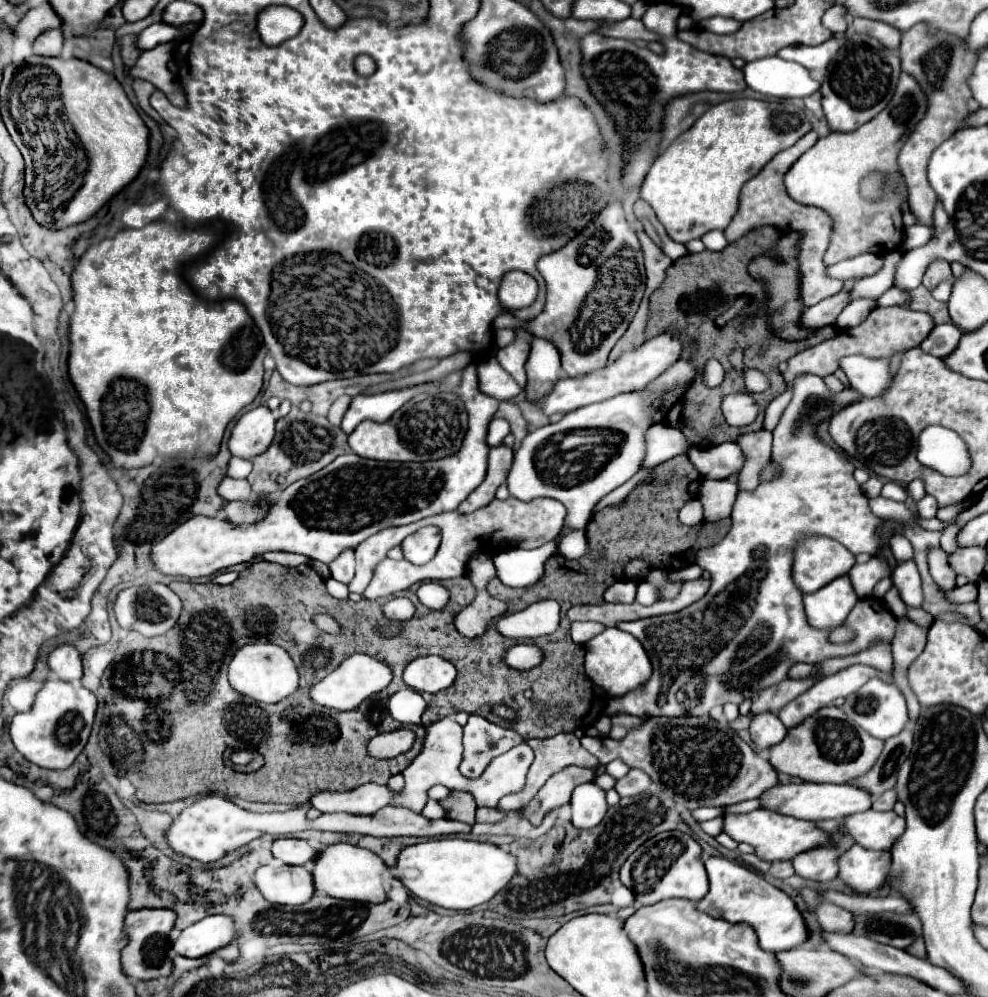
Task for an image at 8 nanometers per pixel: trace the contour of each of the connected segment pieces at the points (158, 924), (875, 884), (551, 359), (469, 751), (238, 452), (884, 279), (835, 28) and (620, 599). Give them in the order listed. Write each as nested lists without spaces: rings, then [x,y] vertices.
[[[137,909],[125,915],[127,945],[121,949],[123,973],[133,981],[149,981],[171,973],[171,939],[169,933],[175,923],[175,913],[169,909]]]
[[[853,843],[839,857],[839,879],[855,893],[867,895],[889,883],[889,867],[889,851],[871,851],[859,843]]]
[[[535,337],[531,341],[531,353],[527,359],[527,397],[529,399],[539,399],[549,389],[553,383],[561,377],[561,363],[559,363],[559,353],[551,345],[551,341],[543,337]]]
[[[469,715],[463,733],[465,751],[459,771],[465,777],[479,777],[495,757],[525,741],[511,727],[491,723],[481,715]]]
[[[261,405],[237,421],[229,439],[229,451],[241,459],[257,457],[269,449],[273,435],[275,417],[269,407]]]
[[[891,251],[889,255],[885,255],[883,269],[877,275],[873,275],[873,277],[859,279],[853,285],[851,293],[849,293],[849,301],[855,301],[855,299],[877,299],[877,297],[881,297],[893,285],[893,273],[895,273],[895,265],[899,263],[899,259],[901,259],[899,251]]]
[[[833,5],[833,7],[829,7],[829,11],[825,11],[821,21],[831,33],[845,33],[847,23],[845,23],[843,15],[845,15],[845,9],[841,9],[841,5]]]
[[[617,581],[605,591],[605,601],[609,603],[633,603],[637,583],[635,581]]]

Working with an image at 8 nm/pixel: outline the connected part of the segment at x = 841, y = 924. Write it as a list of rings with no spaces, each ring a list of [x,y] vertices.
[[[821,903],[815,909],[815,915],[817,915],[821,927],[825,931],[829,931],[829,933],[849,935],[849,933],[855,931],[855,917],[849,911],[841,909],[841,907],[833,905],[833,903]]]

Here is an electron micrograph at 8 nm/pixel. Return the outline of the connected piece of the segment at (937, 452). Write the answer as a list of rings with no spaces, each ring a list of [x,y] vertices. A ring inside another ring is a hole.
[[[929,426],[919,435],[917,459],[943,475],[961,475],[969,467],[965,443],[957,433],[941,426]]]

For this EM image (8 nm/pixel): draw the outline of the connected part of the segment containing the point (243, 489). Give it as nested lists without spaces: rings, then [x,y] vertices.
[[[225,477],[225,481],[219,485],[219,495],[225,501],[245,501],[251,497],[251,485],[247,479]]]

